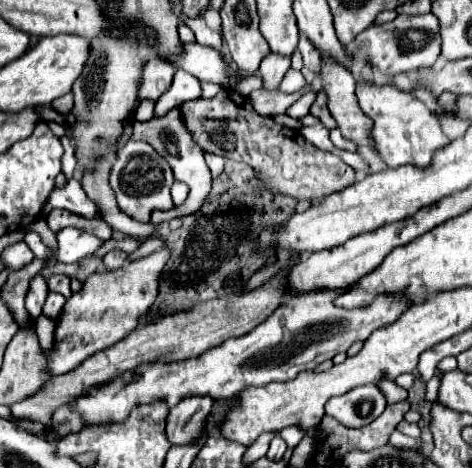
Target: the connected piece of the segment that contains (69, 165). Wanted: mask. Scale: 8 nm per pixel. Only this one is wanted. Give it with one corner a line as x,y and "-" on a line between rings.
62,136
62,146
64,148
64,154
62,156
62,171
64,172
66,179
71,179
75,170
77,161
74,154
74,148
72,146
72,140
68,136

